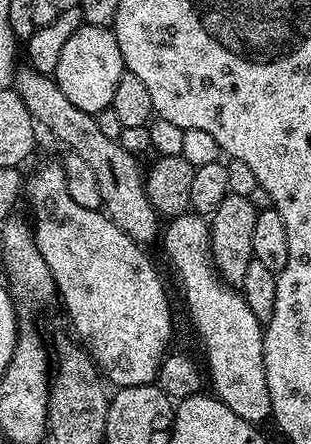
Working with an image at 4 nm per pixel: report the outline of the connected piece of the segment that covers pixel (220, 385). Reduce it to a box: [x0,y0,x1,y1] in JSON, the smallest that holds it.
[160,211,271,423]

